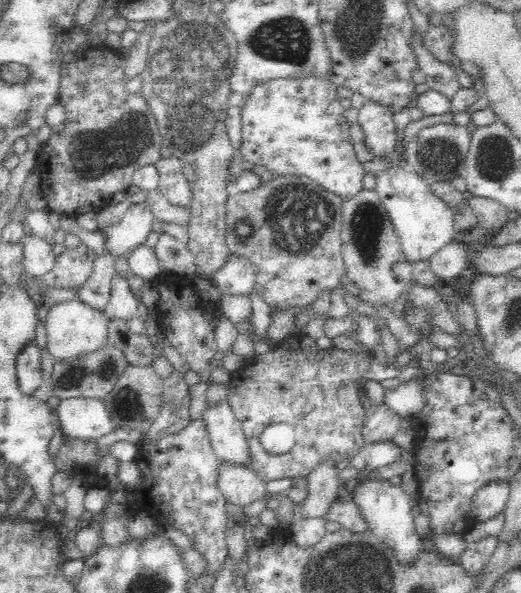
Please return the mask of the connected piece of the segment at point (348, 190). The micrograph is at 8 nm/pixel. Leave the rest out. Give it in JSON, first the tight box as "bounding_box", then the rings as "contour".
{"bounding_box":[238,75,365,199],"contour":[[[314,75],[288,76],[258,83],[240,107],[242,143],[238,151],[246,161],[266,167],[267,175],[306,176],[324,189],[340,194],[343,199],[352,199],[363,188],[365,173],[362,162],[356,157],[355,143],[350,139],[351,125],[346,119],[346,110],[340,105],[337,89],[326,78],[319,79]]]}

